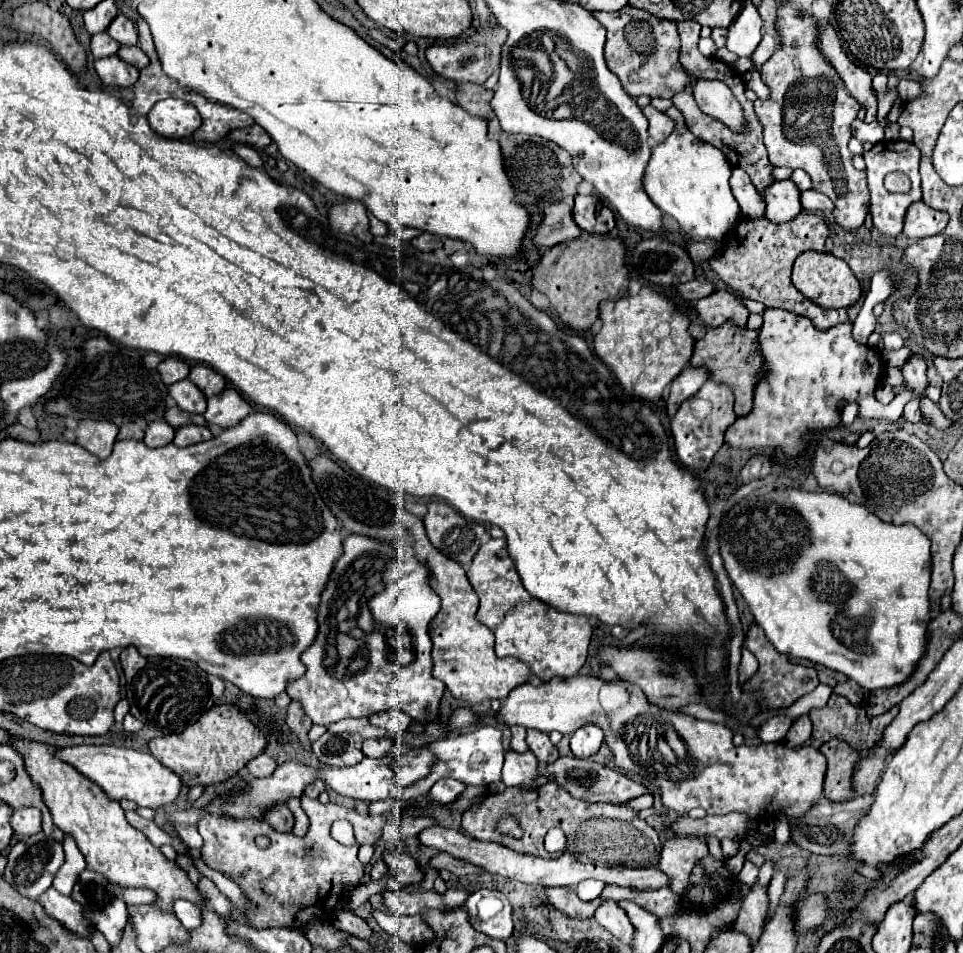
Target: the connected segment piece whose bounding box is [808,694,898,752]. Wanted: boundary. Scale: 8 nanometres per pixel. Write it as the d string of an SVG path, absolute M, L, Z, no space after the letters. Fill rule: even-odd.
M832 694L828 704L824 708L812 708L810 710L810 720L814 724L814 730L812 730L812 738L820 744L824 742L830 742L834 738L838 740L844 740L846 744L850 744L852 748L860 750L860 752L870 752L876 748L878 740L882 738L884 734L884 728L896 718L898 714L898 706L894 706L894 710L888 710L886 714L880 714L876 718L868 718L864 706L854 706L850 700L846 700L844 696L838 696L838 694Z

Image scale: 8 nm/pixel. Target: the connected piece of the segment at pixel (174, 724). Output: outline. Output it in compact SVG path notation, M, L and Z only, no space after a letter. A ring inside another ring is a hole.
M128 646L120 654L120 664L126 674L126 700L130 702L130 714L150 730L162 734L180 732L214 706L206 672L194 662L162 656L146 658L134 646Z

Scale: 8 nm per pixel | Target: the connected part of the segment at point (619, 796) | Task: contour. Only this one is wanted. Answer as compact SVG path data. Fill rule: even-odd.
M558 758L556 762L546 764L546 770L550 774L552 782L560 782L562 788L566 788L574 798L586 800L586 802L610 802L610 804L622 804L632 798L638 798L642 794L648 794L650 790L628 776L624 776L618 770L612 770L604 764L590 762L590 760L580 760L580 758Z

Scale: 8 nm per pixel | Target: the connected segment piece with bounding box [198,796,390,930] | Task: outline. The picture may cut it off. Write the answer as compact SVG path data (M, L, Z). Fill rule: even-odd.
M308 796L300 798L300 804L310 820L310 830L304 838L298 838L292 832L288 834L278 832L266 820L252 822L250 818L242 818L242 820L224 818L222 814L212 814L210 810L206 810L198 822L200 836L204 838L204 844L200 848L202 860L210 868L222 872L226 878L232 878L242 888L242 892L246 894L246 900L250 902L250 906L244 908L244 916L252 928L262 930L262 928L282 928L284 926L284 928L302 930L314 922L328 922L332 918L336 902L346 894L346 888L356 886L360 878L364 876L364 866L358 860L358 846L374 844L382 836L382 828L390 822L388 814L358 814L352 808L346 808L334 802L320 804L318 800L312 800ZM334 820L348 820L354 826L356 846L344 846L330 836L330 826ZM258 834L266 834L272 844L268 848L258 848L254 842L254 836Z

